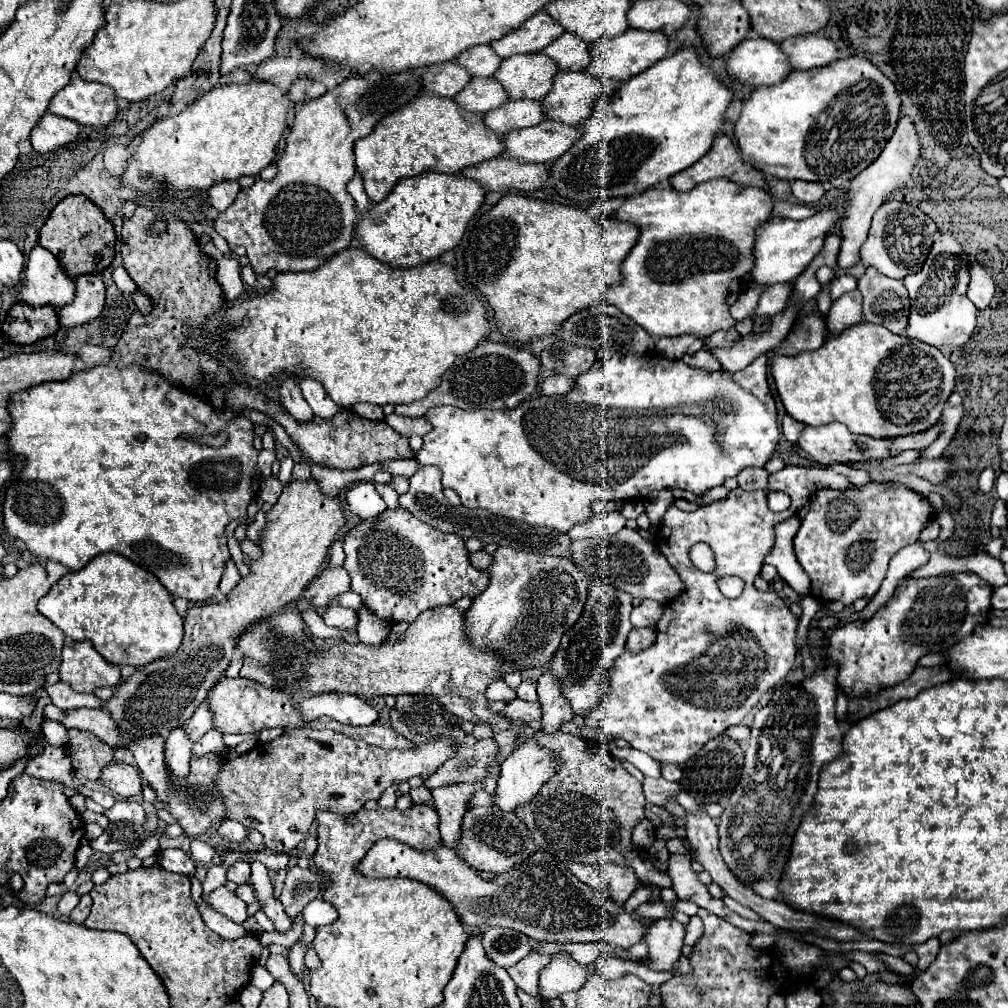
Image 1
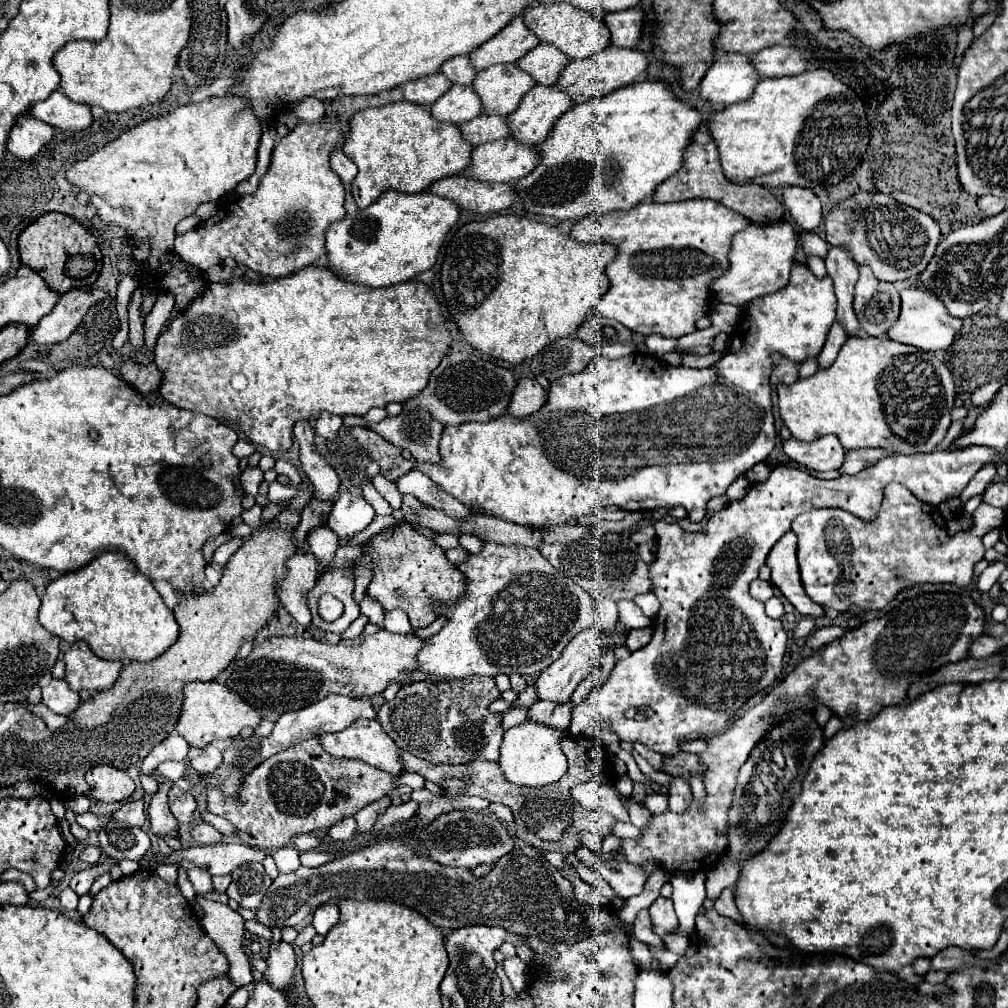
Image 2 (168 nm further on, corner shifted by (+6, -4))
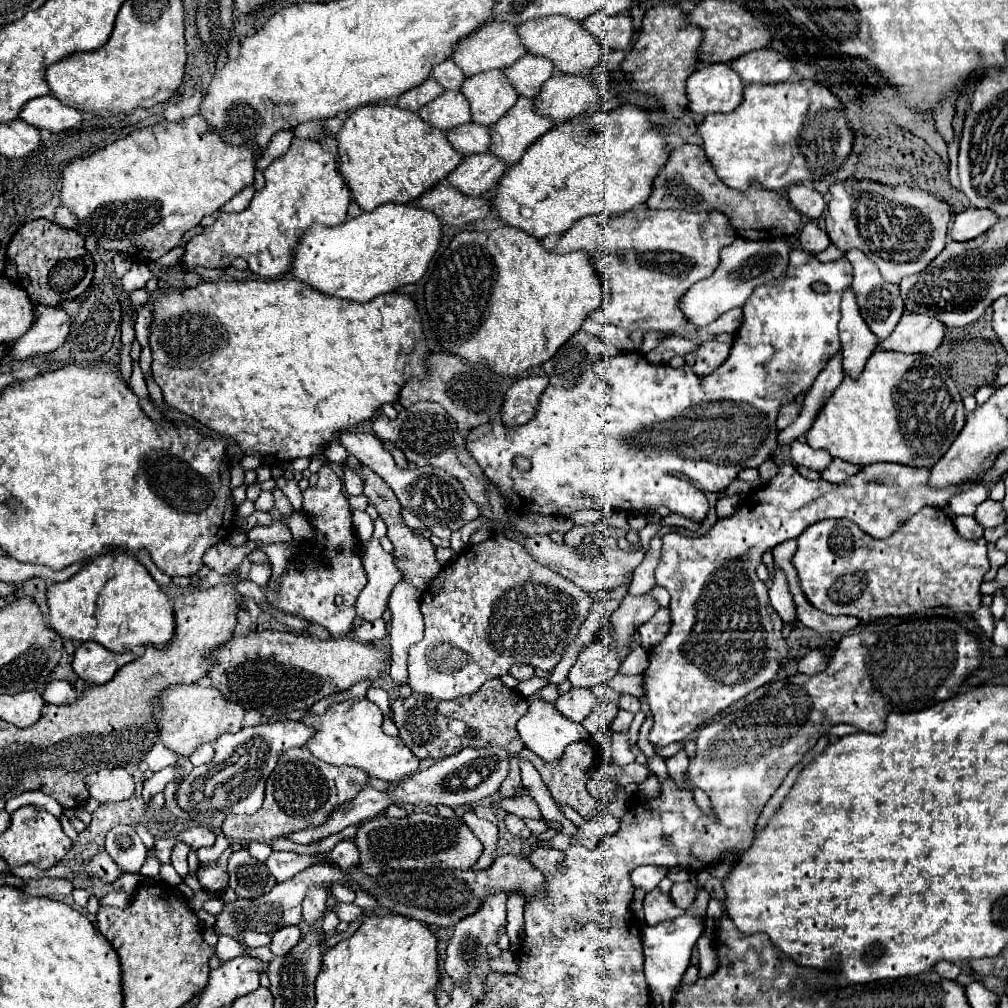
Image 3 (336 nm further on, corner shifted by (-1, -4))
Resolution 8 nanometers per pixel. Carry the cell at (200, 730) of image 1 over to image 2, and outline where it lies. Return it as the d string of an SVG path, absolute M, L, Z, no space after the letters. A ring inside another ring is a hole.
M173 732L171 736L167 736L161 744L157 744L149 756L143 760L141 764L141 772L145 776L153 774L155 768L165 762L165 760L183 760L189 752L189 744L185 744L183 736L177 736L177 732Z

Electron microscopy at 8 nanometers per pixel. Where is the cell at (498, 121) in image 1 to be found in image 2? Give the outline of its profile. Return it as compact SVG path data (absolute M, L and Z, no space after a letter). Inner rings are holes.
M481 114L469 122L463 122L459 128L461 128L465 140L475 144L475 146L511 136L507 116L485 116L485 114Z

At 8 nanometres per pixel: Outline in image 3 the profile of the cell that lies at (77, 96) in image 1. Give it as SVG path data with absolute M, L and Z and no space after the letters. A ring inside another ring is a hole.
M40 96L28 100L18 118L26 120L34 128L46 128L50 132L62 132L82 124L82 114L70 106L64 106L54 96Z

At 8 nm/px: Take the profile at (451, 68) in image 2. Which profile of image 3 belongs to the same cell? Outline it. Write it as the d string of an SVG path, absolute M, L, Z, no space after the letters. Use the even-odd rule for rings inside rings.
M444 60L442 64L432 68L432 78L444 86L446 90L458 90L460 84L464 82L464 74L460 72L460 68L452 62L452 60Z

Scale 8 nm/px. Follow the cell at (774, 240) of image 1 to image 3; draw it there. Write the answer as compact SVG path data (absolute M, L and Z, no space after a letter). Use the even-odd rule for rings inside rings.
M736 238L732 246L722 248L720 264L716 272L700 282L696 282L678 302L680 310L684 312L686 320L698 328L712 324L720 314L744 306L750 298L752 290L764 282L776 280L786 272L788 266L788 252L790 244L784 238L778 240L764 240L764 242L748 242L744 238Z

